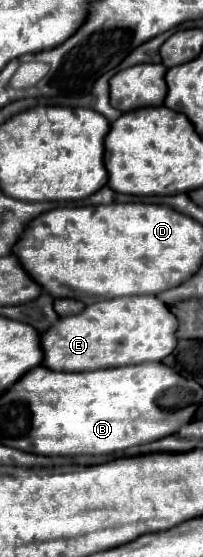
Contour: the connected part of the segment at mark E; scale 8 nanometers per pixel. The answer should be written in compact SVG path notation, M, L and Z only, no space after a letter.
M134 296L134 298L112 298L100 300L96 304L86 306L80 314L58 318L48 330L40 334L40 346L44 352L42 366L56 370L56 372L86 372L86 370L100 370L112 366L126 366L126 364L142 364L142 362L160 362L176 348L174 338L174 314L166 308L166 304L158 302L156 296Z

